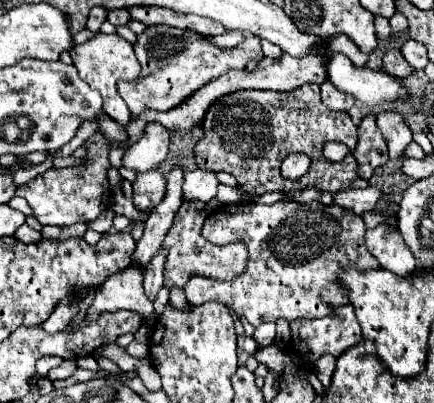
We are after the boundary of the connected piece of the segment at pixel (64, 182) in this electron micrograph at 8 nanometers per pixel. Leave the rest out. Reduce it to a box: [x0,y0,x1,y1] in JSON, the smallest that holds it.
[17,132,111,226]

